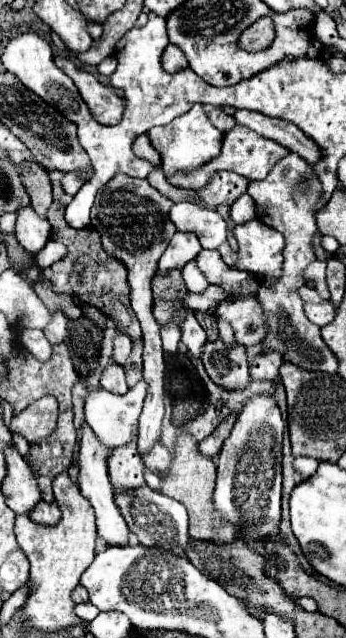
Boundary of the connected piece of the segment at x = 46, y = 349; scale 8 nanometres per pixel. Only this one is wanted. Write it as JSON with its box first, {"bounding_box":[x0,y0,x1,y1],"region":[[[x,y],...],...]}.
{"bounding_box":[20,329,52,361],"region":[[[32,329],[22,331],[20,333],[20,341],[38,361],[44,361],[44,357],[52,355],[52,345],[48,343],[48,339],[44,337],[42,331],[36,331],[36,329],[34,331]]]}

